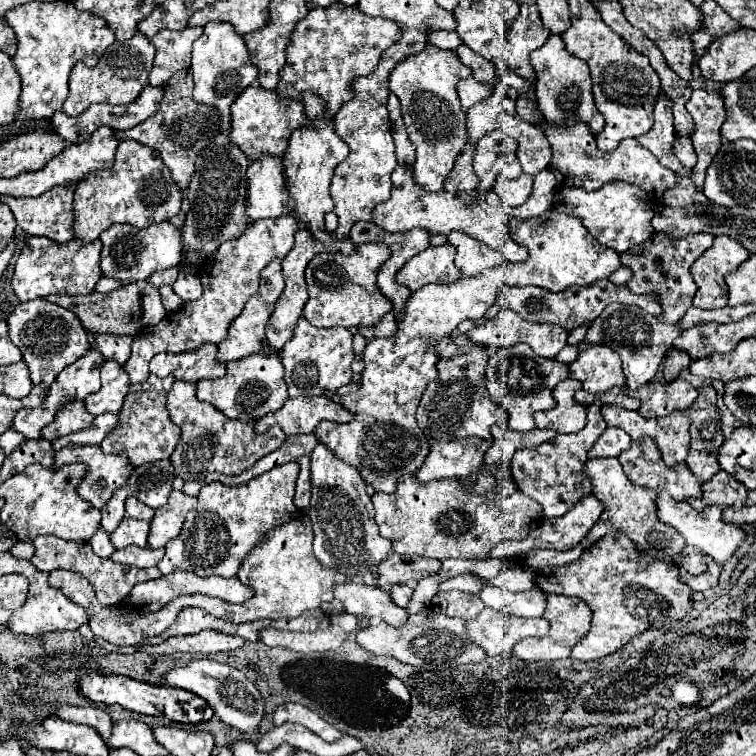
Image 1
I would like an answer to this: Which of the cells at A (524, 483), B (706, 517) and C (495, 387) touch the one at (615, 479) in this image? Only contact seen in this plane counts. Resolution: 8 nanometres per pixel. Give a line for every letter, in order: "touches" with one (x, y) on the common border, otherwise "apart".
A: touches (586, 477)
B: touches (666, 524)
C: apart

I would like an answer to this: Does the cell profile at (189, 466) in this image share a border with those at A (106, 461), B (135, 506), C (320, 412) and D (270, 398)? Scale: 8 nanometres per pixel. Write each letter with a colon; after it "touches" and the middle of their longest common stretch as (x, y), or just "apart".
A: apart
B: apart
C: touches (269, 427)
D: touches (220, 410)

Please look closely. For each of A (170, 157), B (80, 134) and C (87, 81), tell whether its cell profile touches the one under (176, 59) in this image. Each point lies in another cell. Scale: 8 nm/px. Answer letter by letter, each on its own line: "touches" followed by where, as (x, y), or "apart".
A: touches (174, 74)
B: touches (154, 86)
C: touches (153, 59)

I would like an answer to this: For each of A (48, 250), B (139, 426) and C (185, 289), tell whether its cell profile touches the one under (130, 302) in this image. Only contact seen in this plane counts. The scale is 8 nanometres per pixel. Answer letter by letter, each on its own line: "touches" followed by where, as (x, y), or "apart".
A: touches (70, 294)
B: apart
C: apart

